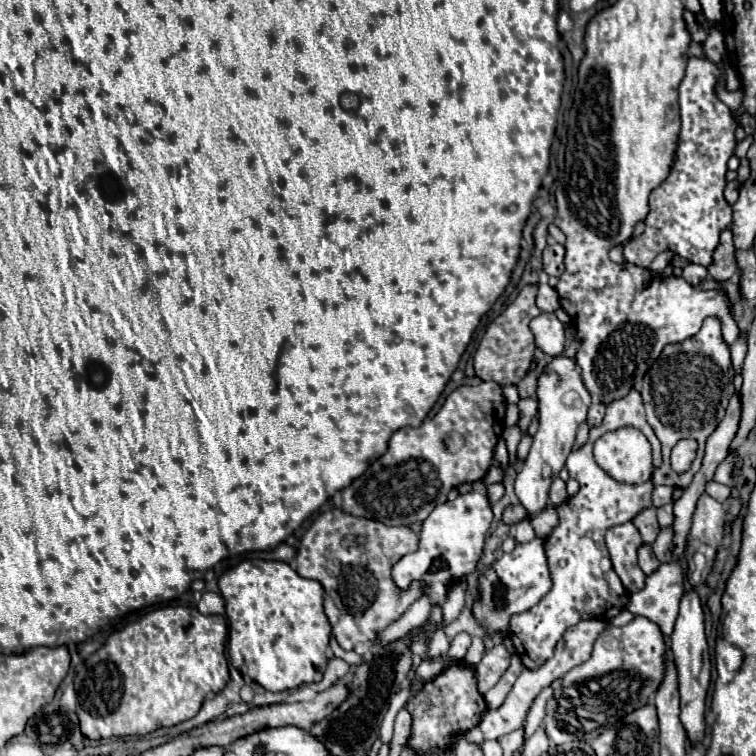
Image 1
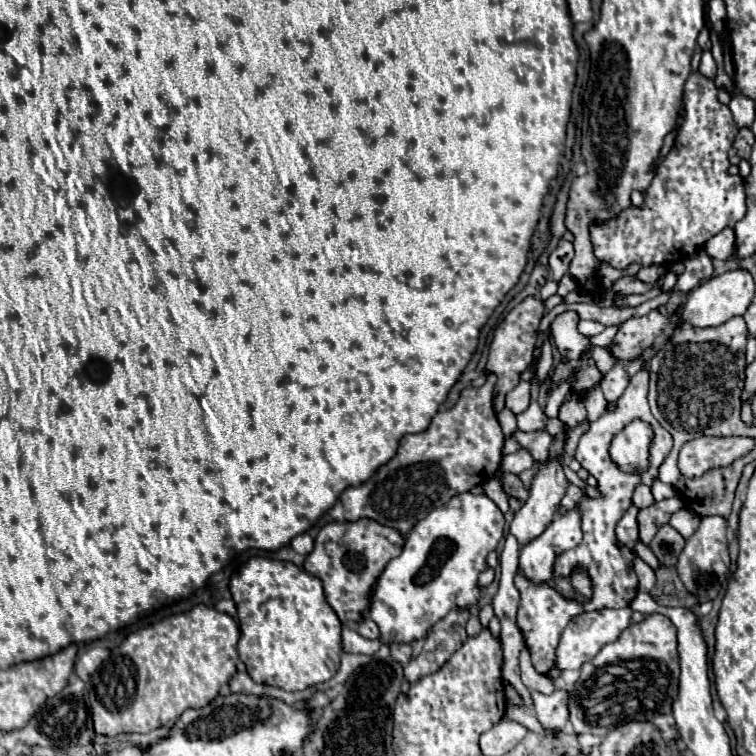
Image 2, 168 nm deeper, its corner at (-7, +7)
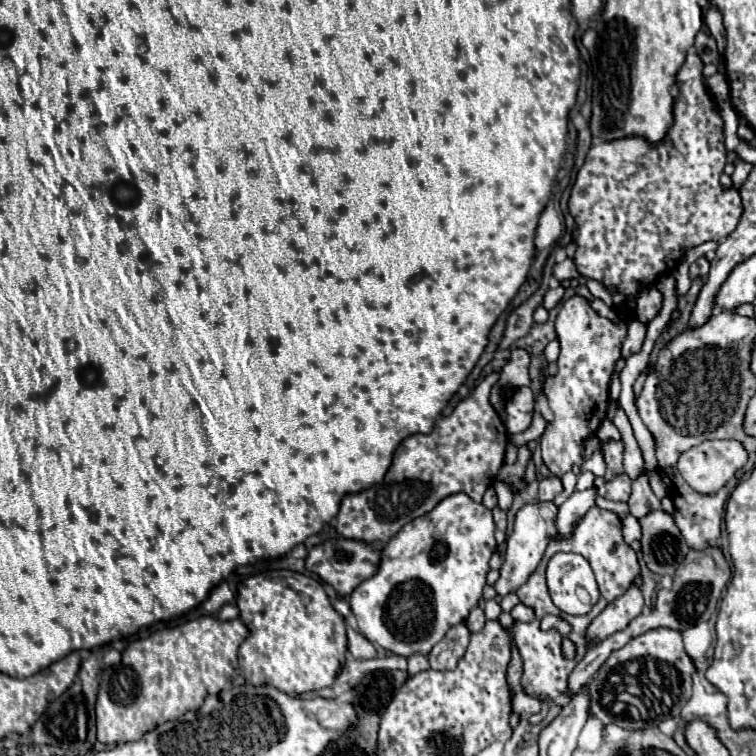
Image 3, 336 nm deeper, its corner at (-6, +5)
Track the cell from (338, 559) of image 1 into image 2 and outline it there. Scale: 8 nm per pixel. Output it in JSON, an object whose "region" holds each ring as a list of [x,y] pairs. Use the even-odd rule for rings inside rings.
{"region":[[[362,517],[358,521],[332,521],[318,531],[314,549],[306,555],[304,569],[322,579],[326,599],[336,611],[338,619],[344,625],[358,623],[366,613],[366,605],[370,605],[370,589],[374,589],[378,573],[382,573],[390,559],[402,553],[404,543],[406,537],[402,533],[398,533],[394,527],[380,525],[374,519]]]}

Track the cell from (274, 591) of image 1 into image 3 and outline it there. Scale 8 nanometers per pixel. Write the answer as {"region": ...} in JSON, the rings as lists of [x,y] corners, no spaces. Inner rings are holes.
{"region":[[[269,571],[245,579],[237,591],[239,617],[251,631],[239,647],[239,667],[243,667],[245,681],[251,685],[271,685],[287,695],[301,695],[307,691],[323,689],[333,685],[337,671],[345,663],[347,635],[345,621],[333,609],[323,585],[313,577],[295,571]]]}

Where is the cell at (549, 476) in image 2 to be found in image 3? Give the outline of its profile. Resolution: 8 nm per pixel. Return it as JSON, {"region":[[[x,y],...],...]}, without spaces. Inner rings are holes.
{"region":[[[529,503],[523,509],[519,509],[519,513],[515,515],[513,533],[507,539],[505,561],[503,561],[503,567],[501,567],[501,575],[495,583],[497,595],[505,597],[507,593],[515,593],[529,579],[529,575],[537,569],[537,563],[541,561],[541,555],[545,553],[545,547],[547,547],[549,539],[553,539],[557,535],[555,519],[557,519],[555,503]]]}

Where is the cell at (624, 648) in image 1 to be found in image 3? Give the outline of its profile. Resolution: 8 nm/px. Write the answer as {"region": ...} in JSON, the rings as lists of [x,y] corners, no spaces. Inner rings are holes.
{"region":[[[651,629],[615,651],[591,679],[591,713],[605,725],[615,723],[629,731],[655,727],[669,717],[677,717],[691,699],[691,675],[693,661],[683,647],[681,633]]]}

